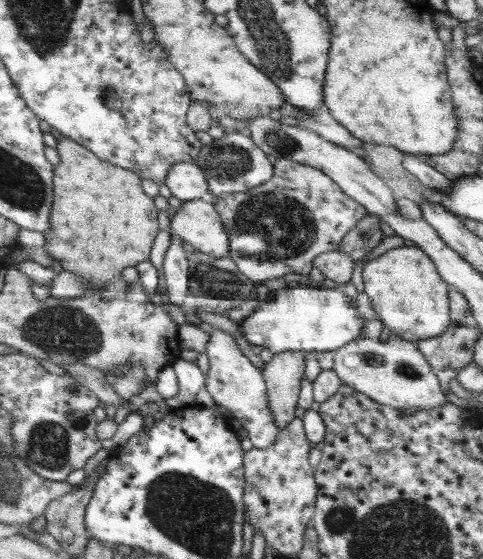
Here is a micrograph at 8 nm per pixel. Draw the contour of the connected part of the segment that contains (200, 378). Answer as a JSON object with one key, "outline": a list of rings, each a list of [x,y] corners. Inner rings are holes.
{"outline":[[[181,360],[173,367],[179,384],[179,393],[174,398],[165,401],[169,409],[175,410],[194,405],[195,396],[200,389],[205,388],[206,376],[200,371],[197,363]]]}

